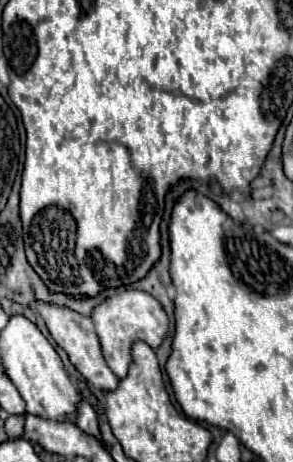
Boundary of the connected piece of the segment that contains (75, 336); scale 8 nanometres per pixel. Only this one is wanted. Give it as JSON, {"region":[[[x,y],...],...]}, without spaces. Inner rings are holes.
{"region":[[[36,302],[36,310],[38,314],[46,320],[52,338],[56,340],[56,344],[68,354],[70,362],[74,364],[74,368],[84,376],[84,380],[94,386],[100,392],[110,392],[118,388],[118,376],[106,366],[106,360],[102,358],[102,346],[98,342],[98,334],[94,330],[94,322],[90,318],[84,318],[72,310],[64,310],[64,308],[56,308],[56,306],[48,306],[42,302]]]}

